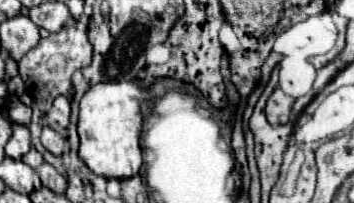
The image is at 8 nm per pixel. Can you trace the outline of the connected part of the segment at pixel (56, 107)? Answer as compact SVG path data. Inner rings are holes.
M57 96L51 110L45 114L45 124L57 132L63 132L69 124L69 100L65 96Z

